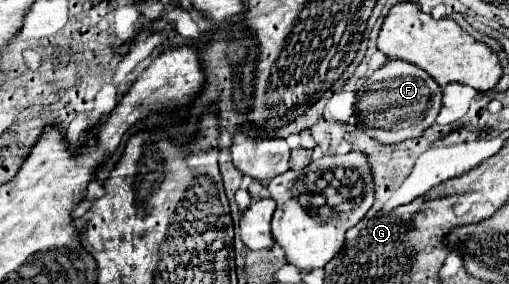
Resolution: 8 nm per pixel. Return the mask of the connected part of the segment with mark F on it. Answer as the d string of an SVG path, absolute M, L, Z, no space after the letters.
M393 60L387 62L385 68L381 68L373 78L359 86L361 104L369 104L369 108L367 110L359 108L357 118L365 134L379 136L383 132L385 142L395 144L405 138L417 136L435 122L441 110L441 96L443 92L439 84L425 70L411 66L403 60Z

